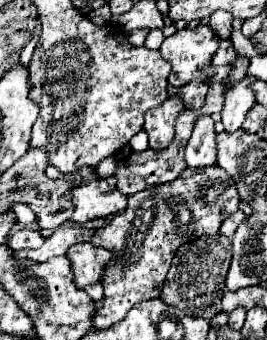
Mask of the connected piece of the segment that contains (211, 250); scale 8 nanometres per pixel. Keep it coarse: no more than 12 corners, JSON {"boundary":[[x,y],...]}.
{"boundary":[[231,238],[179,246],[161,300],[189,316],[221,312]]}

